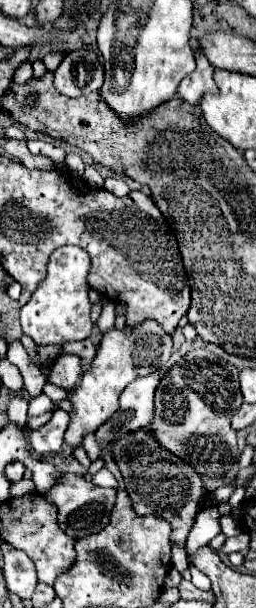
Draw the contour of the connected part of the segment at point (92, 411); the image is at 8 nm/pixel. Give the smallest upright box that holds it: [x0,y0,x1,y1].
[65,321,173,449]

